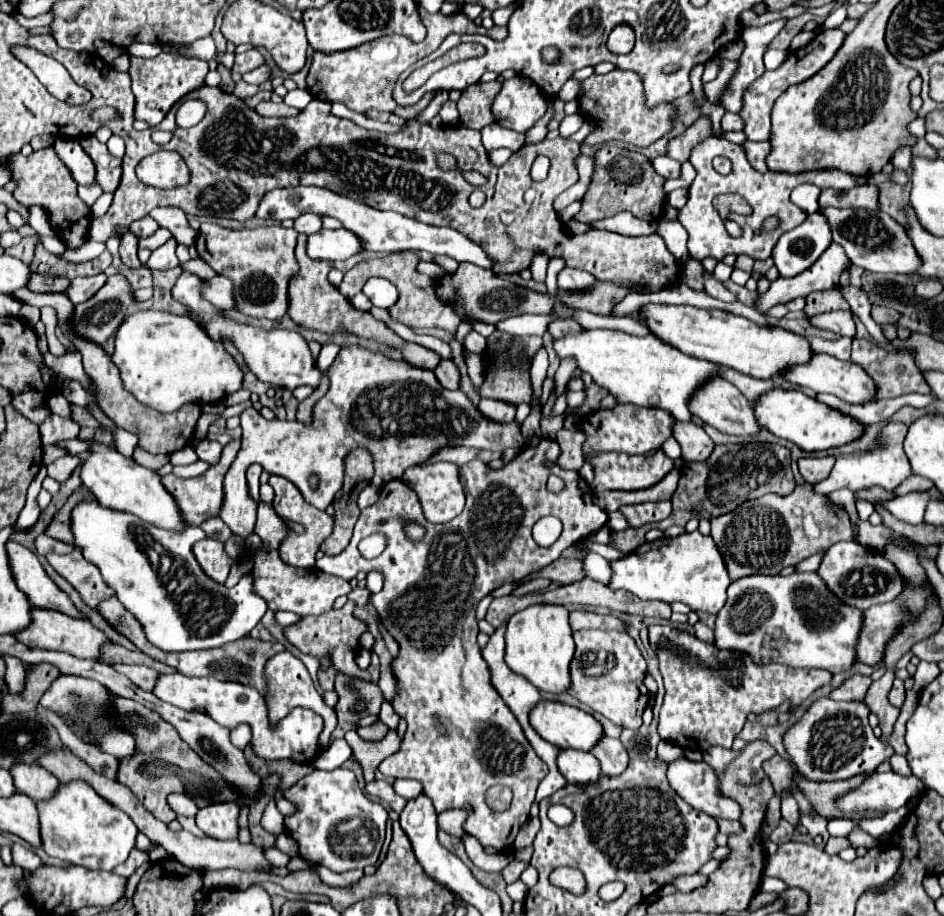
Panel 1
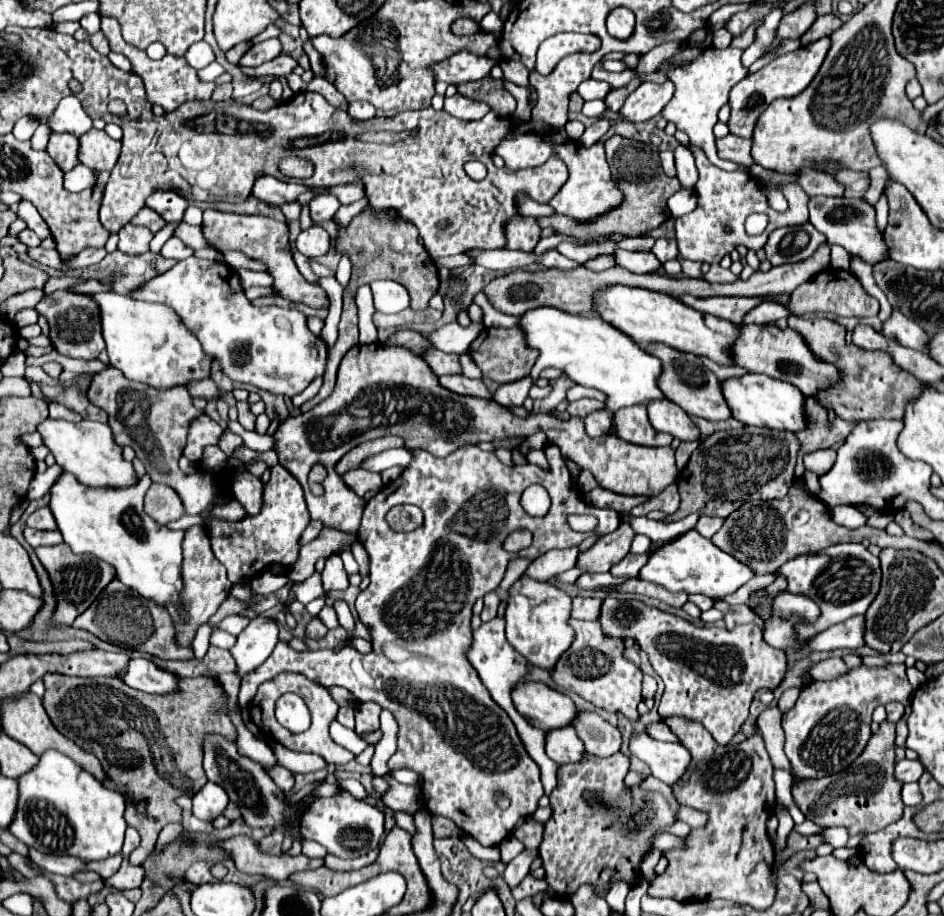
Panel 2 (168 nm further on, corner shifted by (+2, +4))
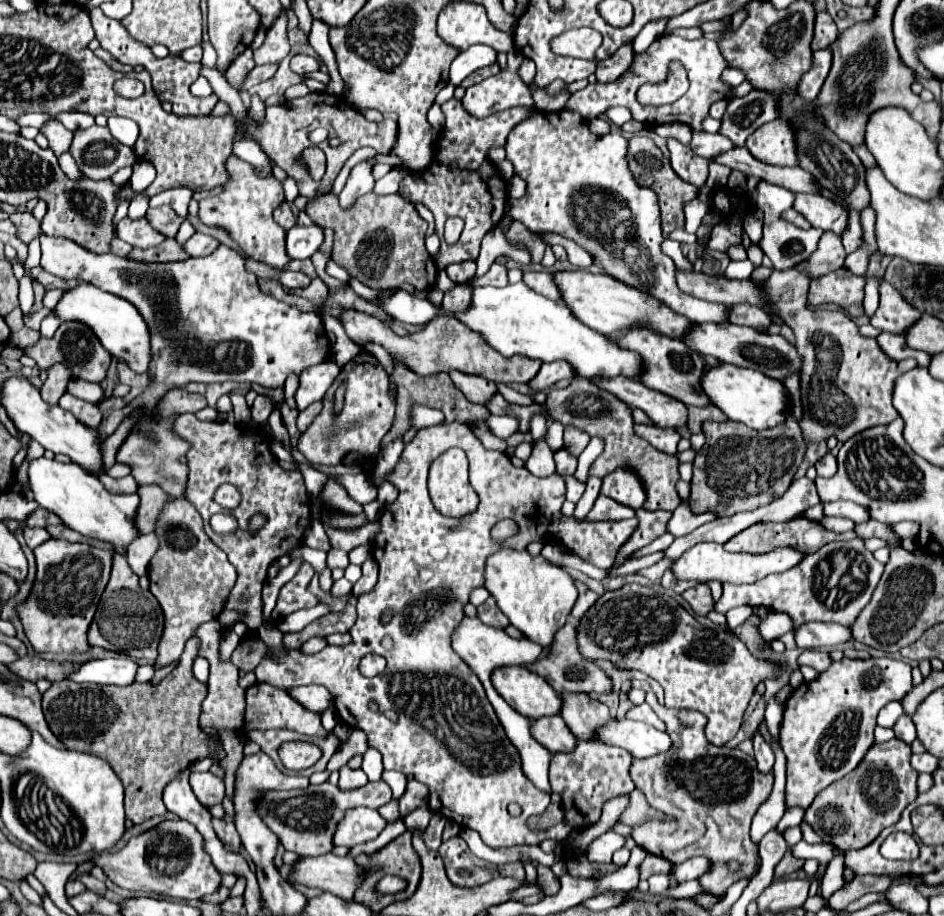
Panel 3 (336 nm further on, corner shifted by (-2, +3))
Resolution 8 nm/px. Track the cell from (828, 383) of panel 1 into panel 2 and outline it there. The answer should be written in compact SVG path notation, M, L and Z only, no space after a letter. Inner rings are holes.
M742 323L738 329L738 339L730 347L730 357L734 365L746 369L748 373L766 373L774 379L788 381L796 385L806 397L814 395L818 389L830 387L834 379L838 379L838 369L826 361L820 361L806 347L802 335L792 329L778 329L776 325L746 325Z

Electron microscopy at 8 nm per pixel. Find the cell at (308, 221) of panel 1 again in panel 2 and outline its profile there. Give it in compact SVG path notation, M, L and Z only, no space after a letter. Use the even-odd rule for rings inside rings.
M322 195L310 201L310 215L312 215L312 221L316 223L332 219L338 209L340 209L340 203L336 195Z

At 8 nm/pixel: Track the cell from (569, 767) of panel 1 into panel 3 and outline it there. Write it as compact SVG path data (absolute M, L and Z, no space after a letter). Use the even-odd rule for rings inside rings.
M560 716L550 718L538 718L532 722L532 736L548 748L552 754L560 752L572 752L576 748L576 736L566 728L564 720Z

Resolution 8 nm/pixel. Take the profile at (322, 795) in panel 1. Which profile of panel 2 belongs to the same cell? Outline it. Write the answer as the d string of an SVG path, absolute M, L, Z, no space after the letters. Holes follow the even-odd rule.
M348 791L330 799L316 799L302 817L302 835L304 839L316 841L328 849L328 853L338 855L342 859L358 857L380 843L384 833L384 815L352 797Z

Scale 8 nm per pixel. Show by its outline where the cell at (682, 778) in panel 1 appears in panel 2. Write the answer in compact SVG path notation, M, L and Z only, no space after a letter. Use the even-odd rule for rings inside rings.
M646 733L630 737L630 753L644 761L652 775L666 785L680 781L690 763L690 753L680 743L664 743Z

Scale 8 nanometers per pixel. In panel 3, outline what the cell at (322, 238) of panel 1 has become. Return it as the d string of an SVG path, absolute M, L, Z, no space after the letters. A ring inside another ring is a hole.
M294 226L286 234L286 250L290 258L310 258L314 252L320 250L324 242L324 230L320 226Z

